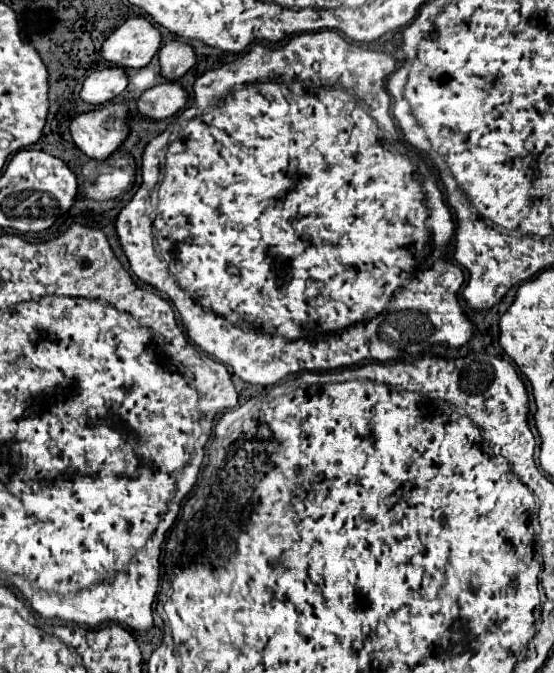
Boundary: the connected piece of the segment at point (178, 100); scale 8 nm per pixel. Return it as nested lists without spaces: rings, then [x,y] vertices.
[[[168,81],[144,91],[136,101],[136,109],[138,115],[148,121],[162,121],[180,111],[186,105],[186,99],[184,89],[178,83]]]

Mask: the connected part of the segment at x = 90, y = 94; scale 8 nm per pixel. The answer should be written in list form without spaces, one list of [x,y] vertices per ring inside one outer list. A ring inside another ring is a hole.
[[[110,67],[102,71],[94,71],[90,77],[86,77],[82,89],[80,89],[80,99],[88,105],[104,105],[112,101],[116,95],[120,95],[128,85],[124,69]]]

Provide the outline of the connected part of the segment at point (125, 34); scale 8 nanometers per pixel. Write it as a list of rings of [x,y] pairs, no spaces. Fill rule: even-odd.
[[[144,17],[128,19],[100,49],[100,57],[124,69],[142,69],[160,47],[160,33]]]

